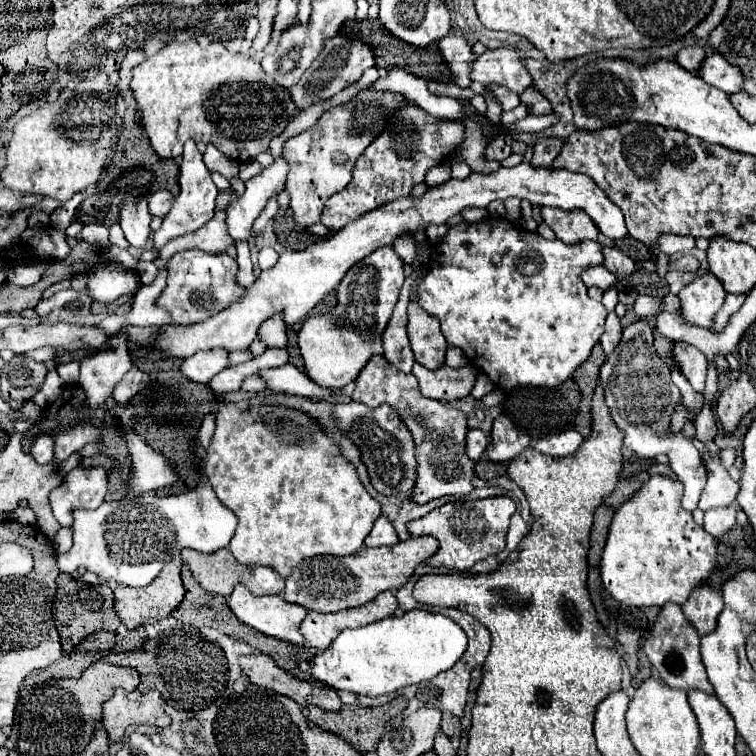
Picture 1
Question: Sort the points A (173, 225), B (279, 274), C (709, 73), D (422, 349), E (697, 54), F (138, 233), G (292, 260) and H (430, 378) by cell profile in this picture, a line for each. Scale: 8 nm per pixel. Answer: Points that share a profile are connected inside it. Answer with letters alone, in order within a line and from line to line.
A
B G
C
D
E
F
H

